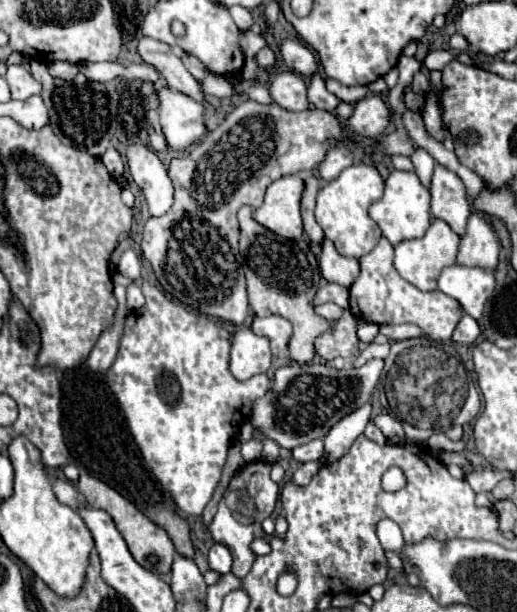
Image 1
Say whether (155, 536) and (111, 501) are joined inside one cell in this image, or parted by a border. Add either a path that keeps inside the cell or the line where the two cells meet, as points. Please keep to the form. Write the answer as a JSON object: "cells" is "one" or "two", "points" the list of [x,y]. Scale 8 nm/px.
{"cells":"one","points":[[129,524]]}

